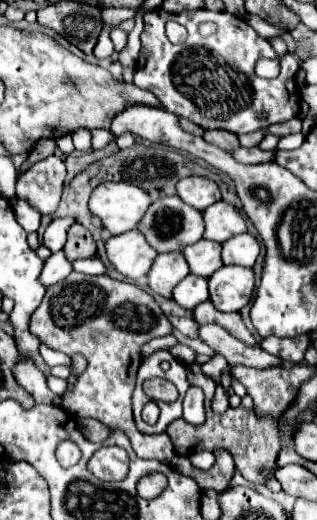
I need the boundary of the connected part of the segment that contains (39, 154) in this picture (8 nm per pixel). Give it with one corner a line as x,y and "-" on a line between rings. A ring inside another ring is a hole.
39,140
39,142
35,144
35,148
31,150
31,154
27,156
27,160
25,160
25,164
23,164
21,168
21,174
24,173
31,164
47,158
55,148
57,148
55,140

